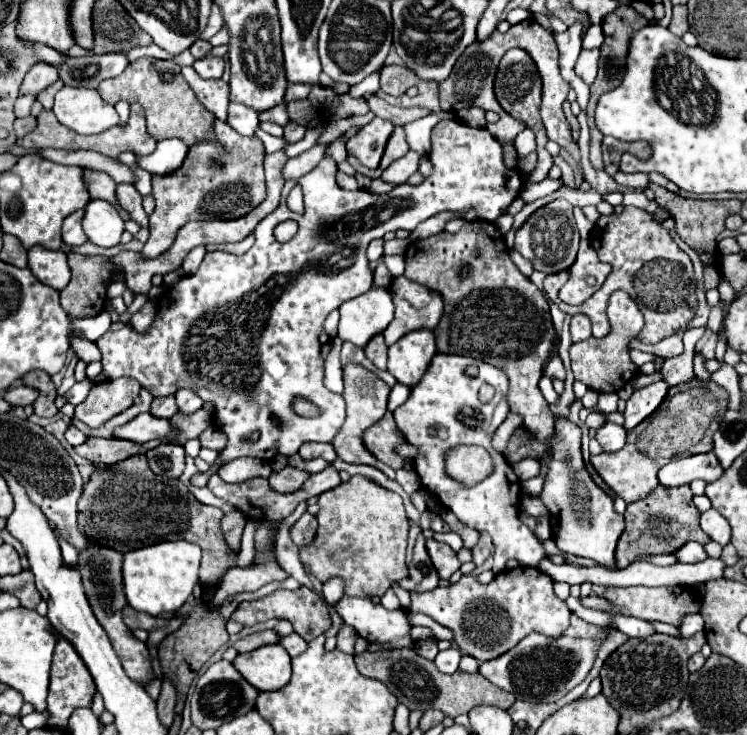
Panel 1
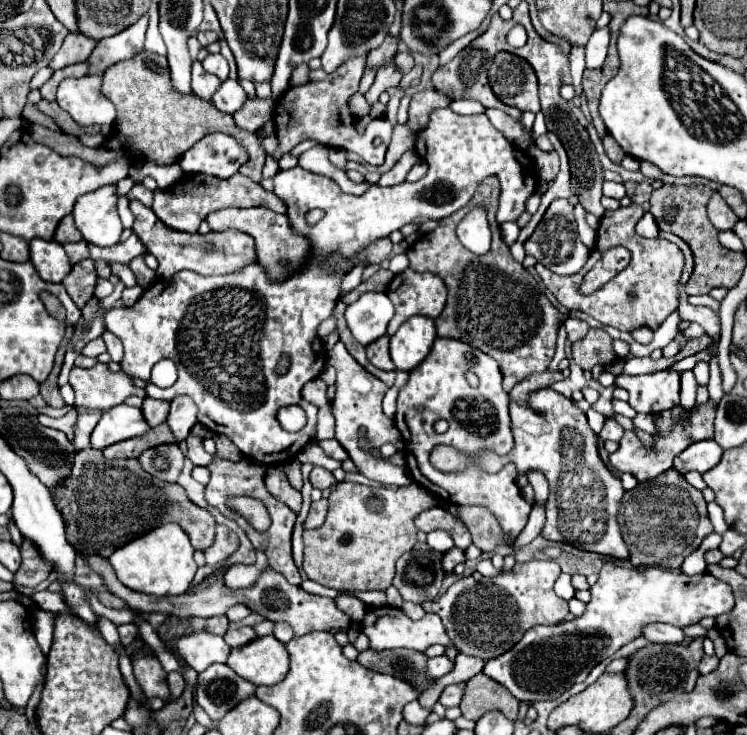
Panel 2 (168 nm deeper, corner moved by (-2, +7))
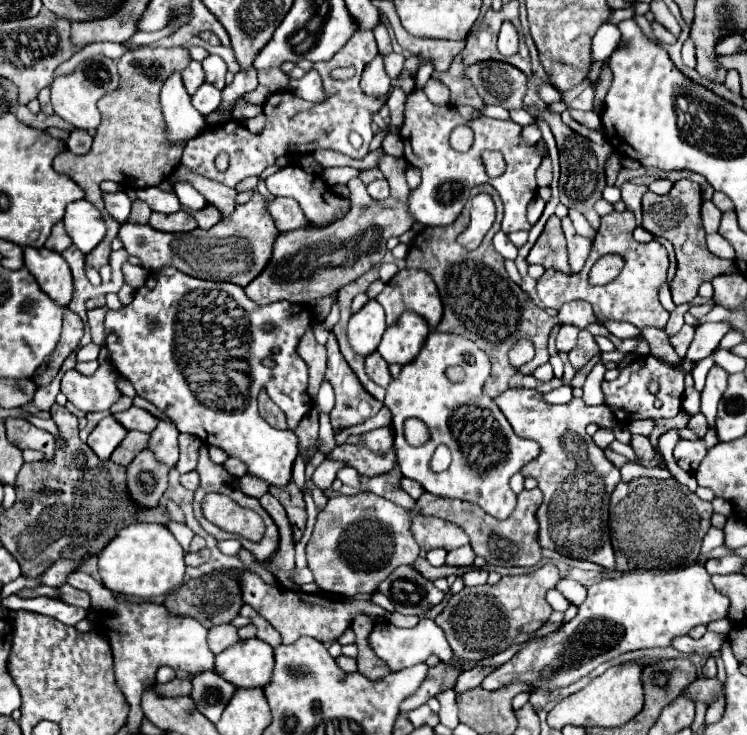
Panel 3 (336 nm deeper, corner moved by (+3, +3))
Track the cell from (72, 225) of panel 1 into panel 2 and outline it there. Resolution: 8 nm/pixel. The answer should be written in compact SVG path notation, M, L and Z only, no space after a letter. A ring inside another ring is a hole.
M73 214L65 216L65 218L59 222L59 228L57 228L57 232L55 232L55 240L57 240L59 244L83 240L81 232L77 230L77 226L75 226L75 222L73 222Z

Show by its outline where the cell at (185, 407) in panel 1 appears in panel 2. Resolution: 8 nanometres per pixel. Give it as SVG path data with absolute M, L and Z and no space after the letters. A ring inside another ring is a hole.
M177 396L171 400L171 412L167 418L169 428L173 430L177 442L189 436L189 430L197 422L197 404L189 400L189 396Z

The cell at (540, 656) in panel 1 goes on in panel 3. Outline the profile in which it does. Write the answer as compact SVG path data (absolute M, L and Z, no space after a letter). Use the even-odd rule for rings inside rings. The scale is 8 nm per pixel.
M702 564L668 570L668 572L664 572L664 570L624 572L624 576L620 576L620 578L606 578L606 580L592 584L588 588L586 600L578 606L578 614L574 620L570 620L558 632L554 632L542 640L534 640L534 642L526 644L526 648L520 654L516 654L510 662L496 668L490 676L486 676L482 680L482 688L492 692L492 690L508 686L516 680L530 682L536 690L540 690L540 688L554 690L560 686L568 686L568 684L576 682L578 678L582 678L584 674L592 672L600 662L608 662L610 658L616 658L620 654L626 654L626 652L632 652L638 648L668 648L674 638L686 636L690 632L690 628L694 628L698 624L708 626L710 622L724 618L728 614L728 608L730 608L730 600L712 586L710 574L706 572L706 568Z

